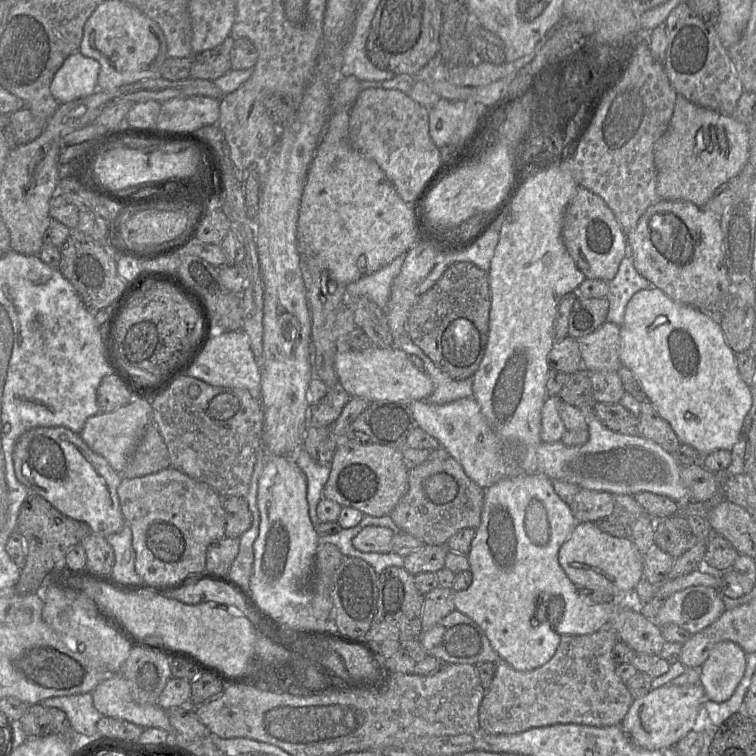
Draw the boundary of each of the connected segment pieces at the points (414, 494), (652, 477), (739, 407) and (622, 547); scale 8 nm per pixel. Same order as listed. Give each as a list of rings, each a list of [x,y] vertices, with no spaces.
[[[442,446],[431,451],[427,460],[409,470],[409,489],[389,516],[402,532],[426,545],[404,556],[404,568],[413,576],[445,567],[445,543],[464,528],[477,529],[481,523],[485,489],[468,477],[462,466]]]
[[[593,406],[579,409],[588,423],[588,441],[575,447],[566,446],[561,441],[542,442],[535,449],[535,470],[531,472],[541,472],[552,481],[561,480],[579,488],[612,495],[651,492],[671,498],[679,507],[691,500],[690,492],[681,479],[681,466],[670,453],[643,436],[627,436],[608,429],[595,415]]]
[[[650,287],[634,294],[628,302],[624,321],[620,326],[620,338],[620,359],[622,364],[629,368],[638,378],[648,400],[653,404],[659,415],[670,424],[680,443],[692,446],[702,457],[720,449],[731,451],[739,441],[744,419],[752,405],[752,395],[750,386],[743,381],[739,374],[736,363],[736,353],[727,344],[721,324],[711,316],[701,312],[699,309],[677,303],[668,297],[662,290],[656,287]]]
[[[578,522],[558,552],[558,561],[574,585],[606,589],[614,594],[631,594],[643,576],[643,556],[629,538],[617,538],[601,531],[594,522]]]

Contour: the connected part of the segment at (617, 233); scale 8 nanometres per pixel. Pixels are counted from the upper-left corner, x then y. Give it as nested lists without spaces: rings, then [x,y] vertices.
[[[578,186],[566,208],[562,225],[563,242],[579,270],[587,279],[611,281],[622,259],[630,254],[626,234],[606,202],[588,189]]]

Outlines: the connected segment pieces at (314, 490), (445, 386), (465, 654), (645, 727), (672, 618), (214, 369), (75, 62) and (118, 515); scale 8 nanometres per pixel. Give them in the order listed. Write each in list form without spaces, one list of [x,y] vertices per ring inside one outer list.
[[[304,448],[289,457],[295,461],[306,476],[309,516],[312,524],[316,527],[320,523],[317,516],[317,505],[323,498],[323,489],[329,479],[331,463],[319,464],[315,462]]]
[[[425,354],[418,356],[424,363],[424,372],[431,378],[434,390],[425,399],[429,403],[452,402],[473,397],[472,378],[456,380],[442,372]]]
[[[458,610],[452,611],[418,638],[423,649],[444,662],[444,664],[472,664],[482,662],[496,663],[502,660],[492,648],[482,628],[467,615]]]
[[[669,682],[635,699],[620,725],[631,740],[644,749],[673,747],[686,734],[697,728],[699,709],[706,700],[700,683],[677,686]]]
[[[693,586],[669,596],[653,621],[659,627],[672,623],[697,634],[713,624],[725,610],[719,590]]]
[[[242,330],[214,332],[186,376],[194,377],[211,386],[246,389],[255,398],[260,398],[261,395],[260,369],[251,350],[249,336]]]
[[[77,51],[66,58],[53,76],[51,94],[60,104],[93,94],[99,70],[99,62]]]
[[[61,426],[37,427],[37,428],[30,429],[27,432],[25,432],[23,435],[21,435],[21,437],[16,442],[13,450],[13,463],[14,463],[15,475],[18,481],[29,490],[29,495],[42,496],[45,500],[47,500],[55,509],[57,509],[63,515],[86,523],[90,528],[90,532],[97,533],[104,537],[107,537],[111,534],[118,533],[126,523],[125,518],[121,511],[121,506],[120,506],[119,498],[117,494],[117,489],[123,479],[121,474],[115,471],[110,465],[110,463],[104,457],[92,451],[88,447],[88,445],[82,440],[80,434],[77,434],[68,428],[61,427]]]

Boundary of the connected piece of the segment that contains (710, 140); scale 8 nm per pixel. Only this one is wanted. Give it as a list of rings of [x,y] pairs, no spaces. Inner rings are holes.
[[[677,94],[668,128],[654,144],[653,155],[658,196],[688,201],[703,208],[715,191],[747,164],[750,156],[747,126],[733,116],[698,106]]]

